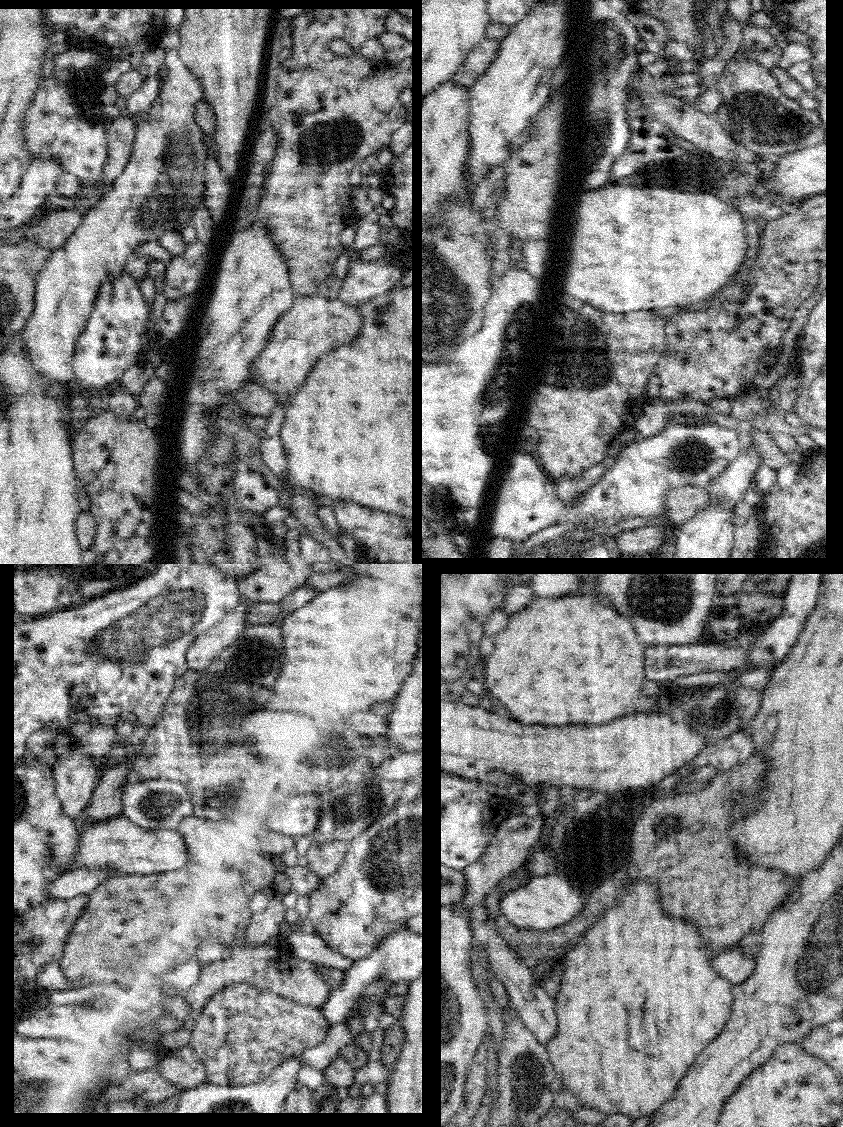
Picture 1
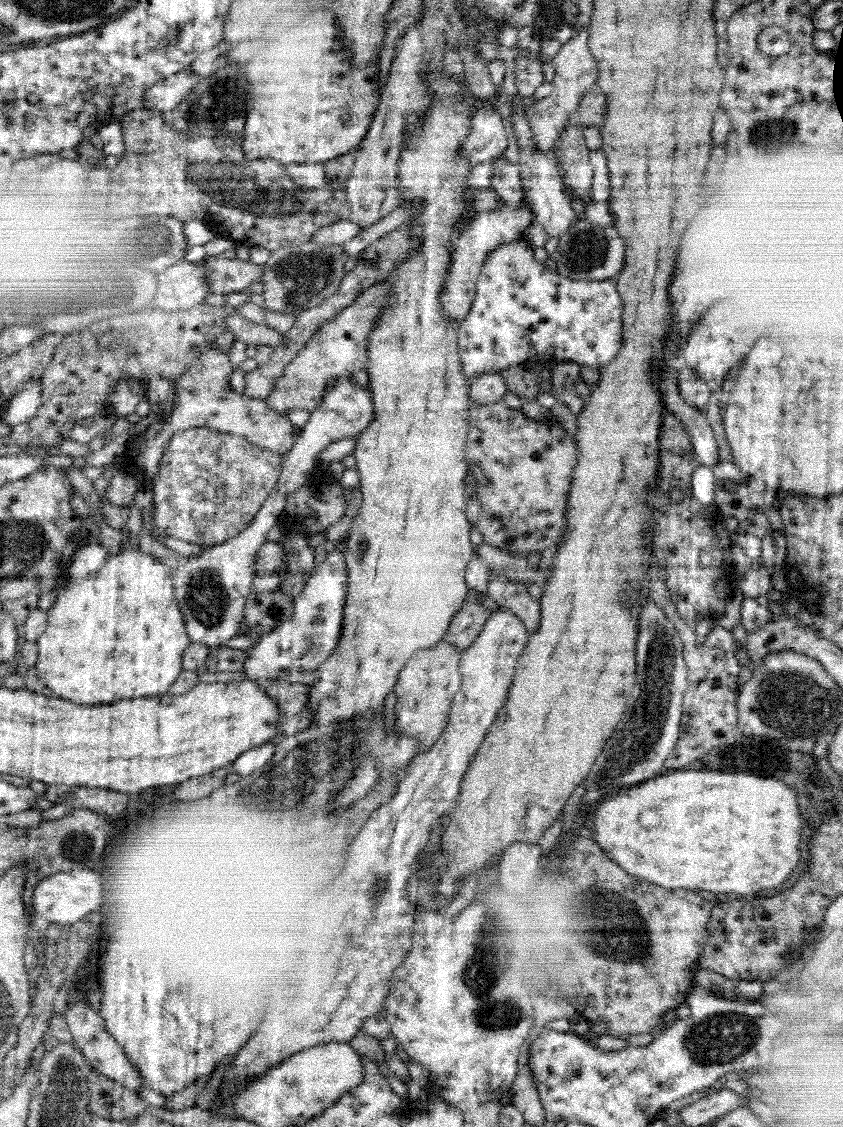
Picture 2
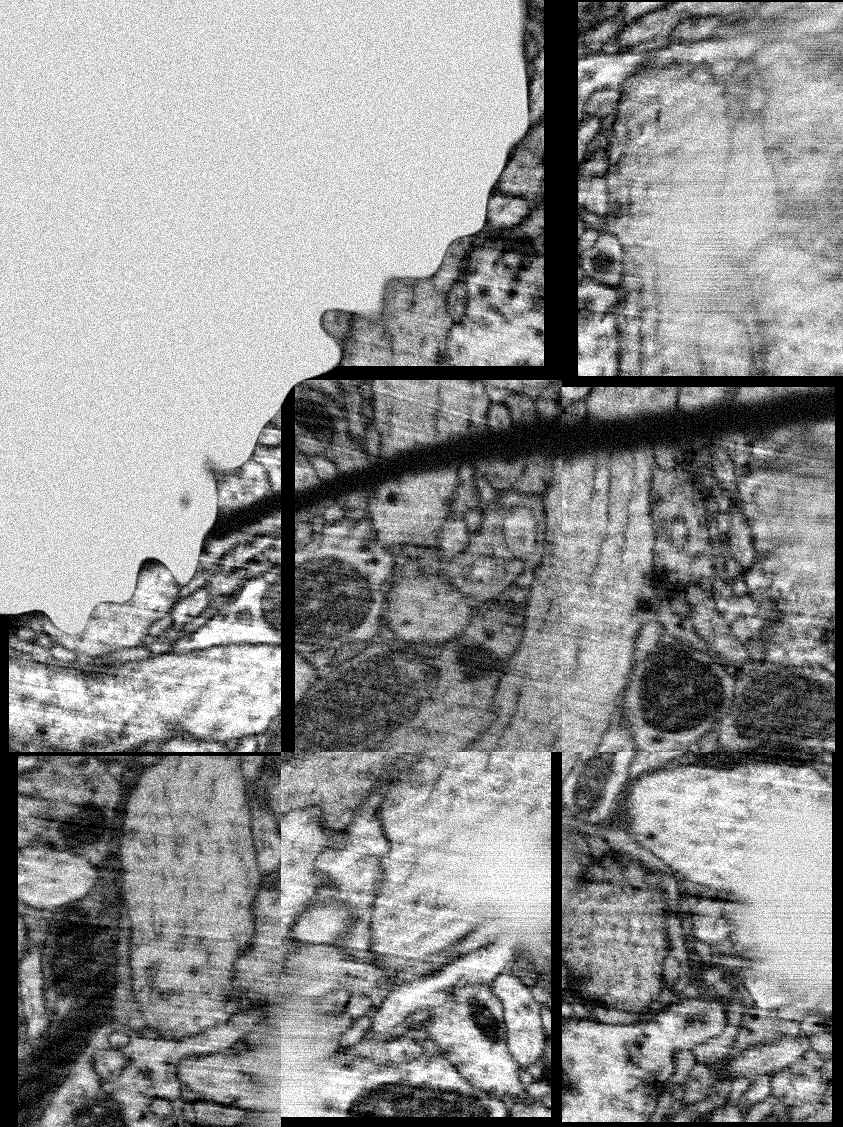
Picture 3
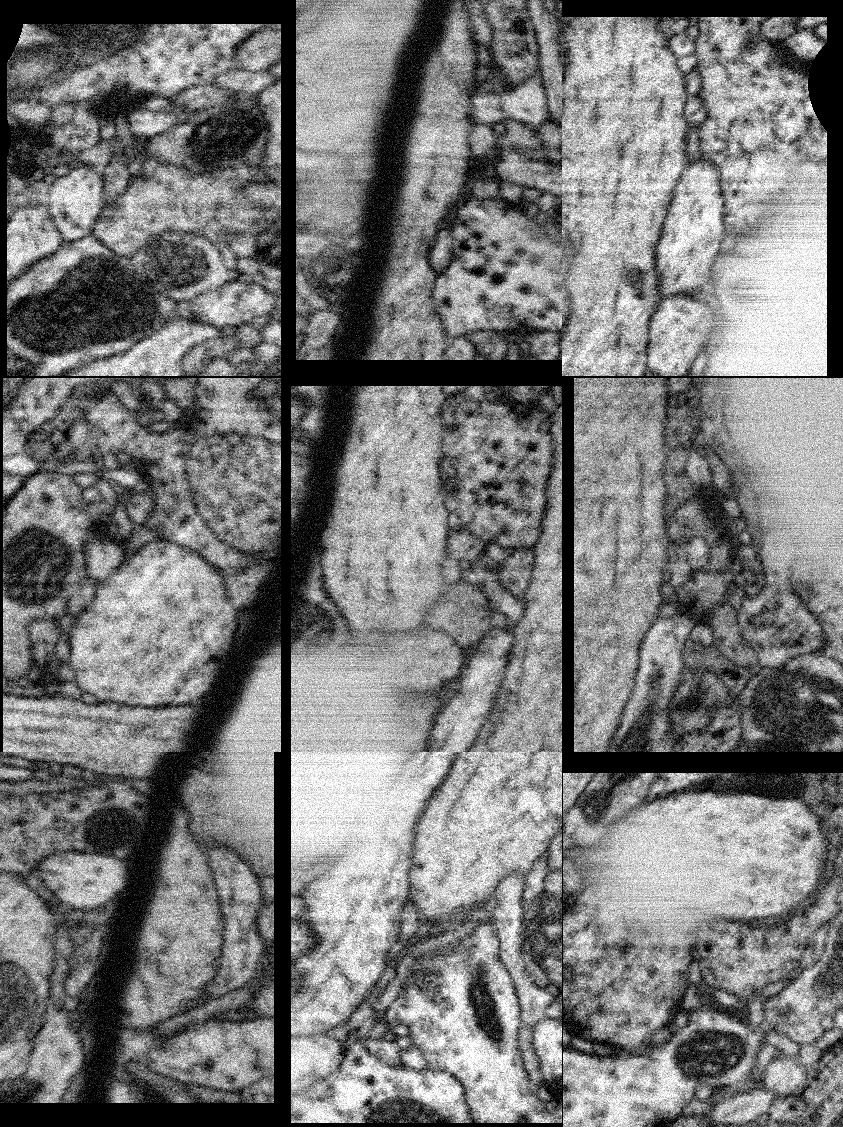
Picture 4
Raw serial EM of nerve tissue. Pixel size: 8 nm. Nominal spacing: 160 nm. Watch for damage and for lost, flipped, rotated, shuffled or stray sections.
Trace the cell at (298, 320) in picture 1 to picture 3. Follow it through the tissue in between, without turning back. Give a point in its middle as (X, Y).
(727, 353)

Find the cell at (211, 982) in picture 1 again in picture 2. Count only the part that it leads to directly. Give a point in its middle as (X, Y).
(206, 399)

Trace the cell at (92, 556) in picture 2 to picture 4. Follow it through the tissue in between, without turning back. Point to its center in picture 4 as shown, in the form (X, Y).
(103, 555)

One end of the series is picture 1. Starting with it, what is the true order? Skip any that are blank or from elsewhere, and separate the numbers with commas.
1, 2, 4, 3

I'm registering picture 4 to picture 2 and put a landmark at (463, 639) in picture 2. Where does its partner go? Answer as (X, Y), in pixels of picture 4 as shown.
(454, 643)

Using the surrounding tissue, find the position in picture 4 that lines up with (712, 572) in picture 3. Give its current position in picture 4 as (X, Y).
(725, 583)

